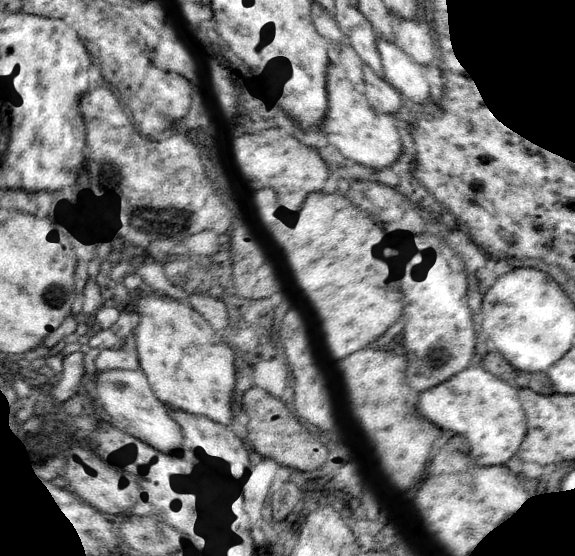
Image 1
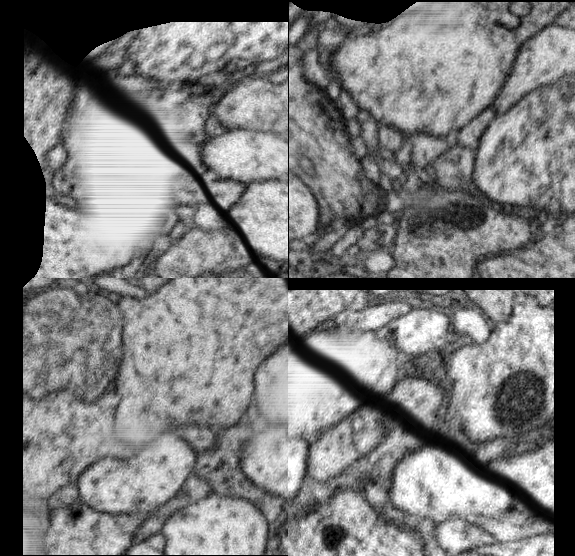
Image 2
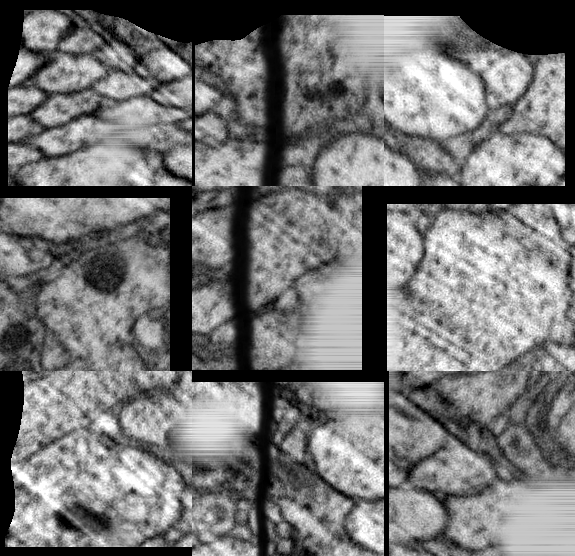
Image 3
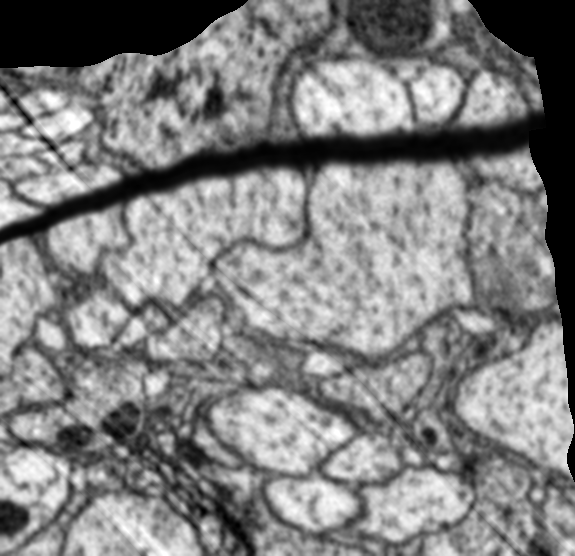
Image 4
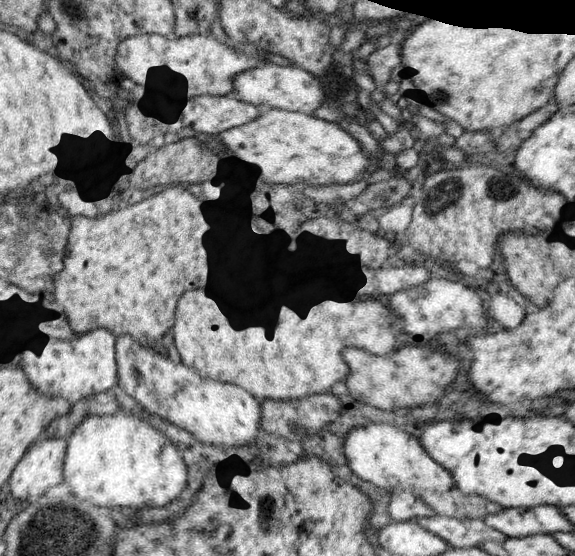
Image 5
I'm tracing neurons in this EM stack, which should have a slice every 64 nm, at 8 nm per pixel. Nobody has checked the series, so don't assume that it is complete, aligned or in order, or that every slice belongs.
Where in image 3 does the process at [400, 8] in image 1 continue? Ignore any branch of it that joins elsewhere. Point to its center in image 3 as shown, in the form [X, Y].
[116, 55]

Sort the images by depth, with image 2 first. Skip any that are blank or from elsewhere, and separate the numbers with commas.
2, 3, 4, 5, 1

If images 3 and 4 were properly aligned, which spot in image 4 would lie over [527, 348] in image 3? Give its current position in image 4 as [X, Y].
[430, 309]

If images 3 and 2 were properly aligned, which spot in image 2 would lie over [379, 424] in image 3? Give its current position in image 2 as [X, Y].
[278, 249]

